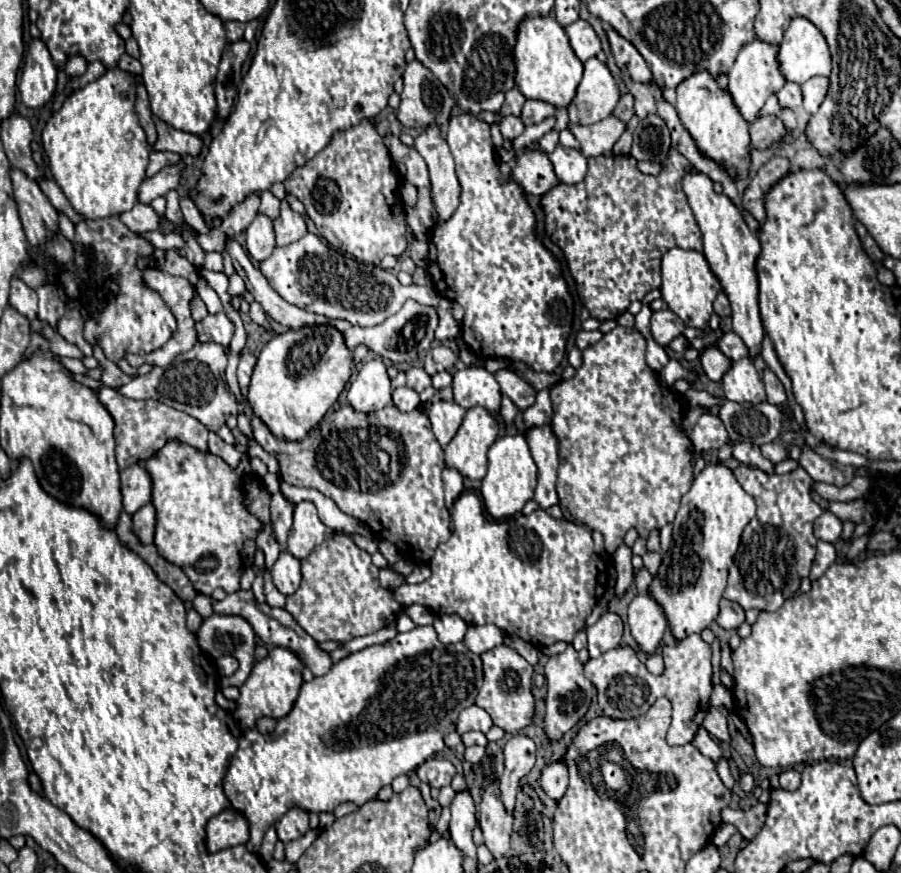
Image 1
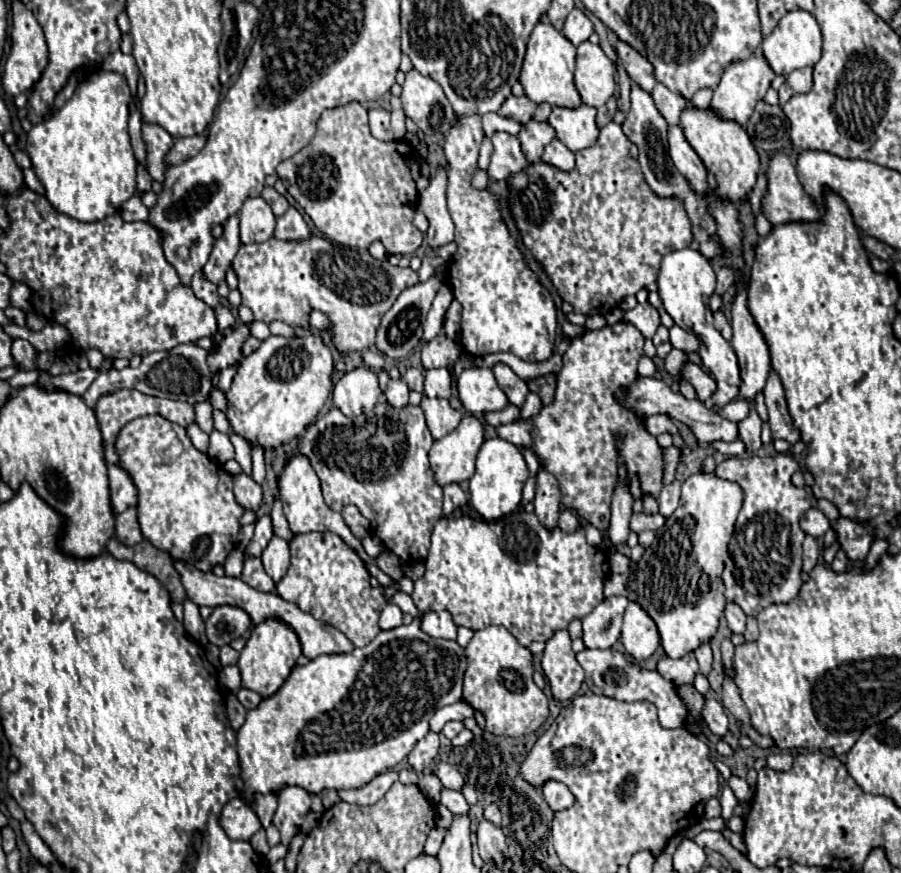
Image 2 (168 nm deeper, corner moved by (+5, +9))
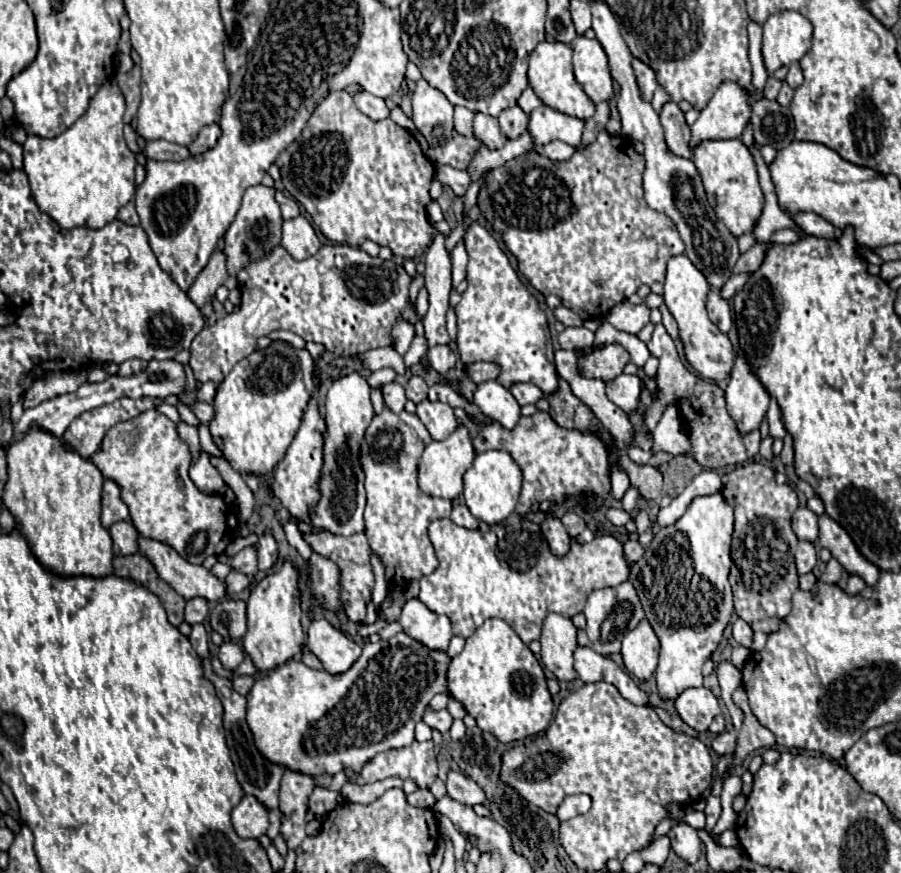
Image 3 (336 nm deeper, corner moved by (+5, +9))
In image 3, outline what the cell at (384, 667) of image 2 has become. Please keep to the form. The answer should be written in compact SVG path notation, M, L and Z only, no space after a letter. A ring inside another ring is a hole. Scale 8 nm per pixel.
M400 632L390 640L380 640L378 644L368 642L362 648L362 656L344 674L330 674L326 670L308 668L296 660L288 660L268 676L256 680L254 688L246 696L246 720L258 752L272 764L308 774L312 778L322 774L334 776L342 770L360 772L376 754L392 748L404 748L414 742L414 728L422 722L424 710L432 696L448 694L448 666L450 656L444 650L432 650L410 638L406 632Z

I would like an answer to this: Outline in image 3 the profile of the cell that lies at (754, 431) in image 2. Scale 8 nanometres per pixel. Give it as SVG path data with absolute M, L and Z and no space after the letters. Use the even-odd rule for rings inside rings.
M656 324L652 340L648 342L648 350L660 360L658 366L658 374L656 374L656 382L658 382L658 400L652 404L652 408L644 414L644 422L648 430L654 430L664 406L668 402L676 402L680 408L680 416L682 416L682 424L684 430L692 442L692 456L710 470L716 468L726 468L730 464L742 464L750 458L754 458L758 454L758 446L760 446L760 432L752 430L748 434L740 434L736 422L732 420L732 416L726 410L726 402L724 402L724 390L718 388L712 382L702 380L700 376L696 376L694 372L690 372L684 362L678 356L676 344L674 340L668 336L668 332L664 330L662 324Z

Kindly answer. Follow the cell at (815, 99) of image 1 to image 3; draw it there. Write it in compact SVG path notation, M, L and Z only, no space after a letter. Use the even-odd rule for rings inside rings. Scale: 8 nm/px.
M794 62L794 64L790 66L790 72L788 72L788 76L786 76L786 84L788 84L790 88L798 88L802 82L804 82L802 68L800 68L800 64L798 64L798 62Z

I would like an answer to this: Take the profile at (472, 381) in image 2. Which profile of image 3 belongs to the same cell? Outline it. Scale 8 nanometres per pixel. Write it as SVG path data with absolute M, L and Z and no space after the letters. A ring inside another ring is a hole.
M488 380L476 386L474 404L494 422L500 422L504 428L514 428L520 418L520 404L510 394L508 388L496 380Z

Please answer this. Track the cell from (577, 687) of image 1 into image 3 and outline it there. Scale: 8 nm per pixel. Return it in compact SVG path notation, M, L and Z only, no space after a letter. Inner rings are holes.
M548 614L542 626L542 662L544 666L558 678L572 682L576 680L576 670L574 670L574 648L576 648L576 628L574 624L560 616L560 614Z

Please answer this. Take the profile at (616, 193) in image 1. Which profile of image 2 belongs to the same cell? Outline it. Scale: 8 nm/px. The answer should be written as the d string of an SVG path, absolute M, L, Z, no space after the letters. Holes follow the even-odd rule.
M614 122L600 130L596 144L576 152L574 170L556 170L546 162L528 164L520 174L508 178L508 190L510 214L524 246L544 268L560 298L572 304L574 312L582 312L584 316L604 316L608 310L618 308L626 296L656 282L664 254L692 244L690 220L682 202L674 198L658 198L648 188L640 164L630 156L630 140Z

